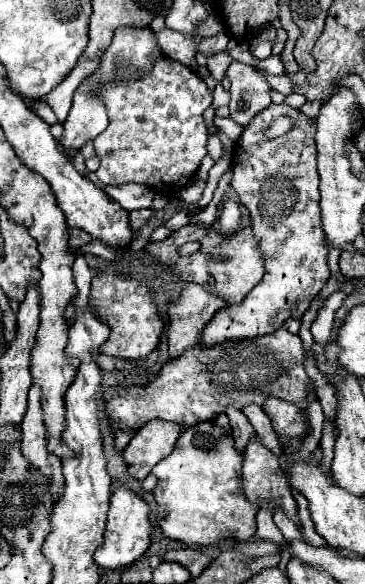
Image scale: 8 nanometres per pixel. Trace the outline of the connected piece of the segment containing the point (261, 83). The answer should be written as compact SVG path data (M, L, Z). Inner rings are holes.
M233 60L227 68L227 78L231 80L229 118L237 124L249 124L257 112L271 104L271 86L255 66Z

